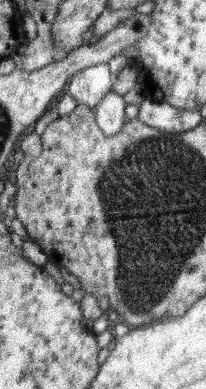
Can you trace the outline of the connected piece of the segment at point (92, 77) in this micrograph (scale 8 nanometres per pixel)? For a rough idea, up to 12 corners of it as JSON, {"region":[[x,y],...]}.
{"region":[[109,64],[77,72],[68,93],[96,111],[112,91]]}

